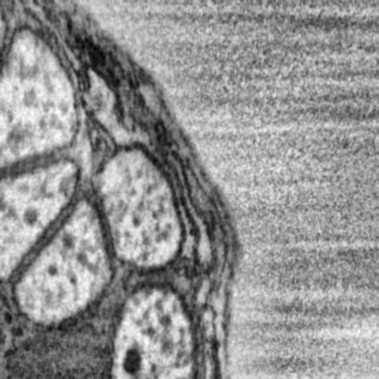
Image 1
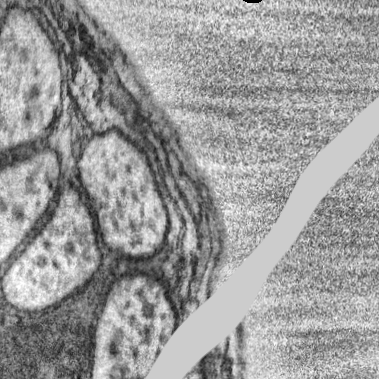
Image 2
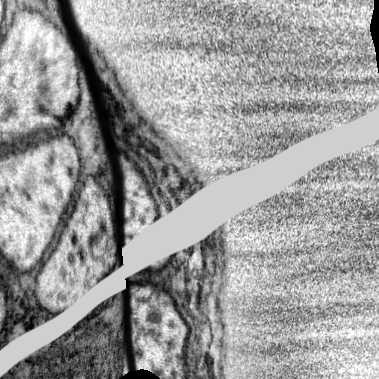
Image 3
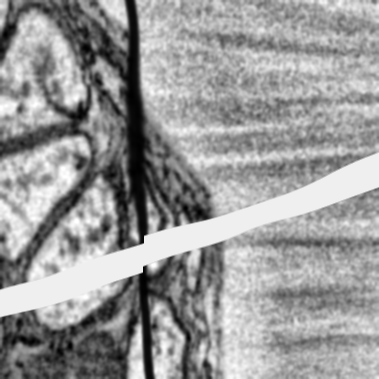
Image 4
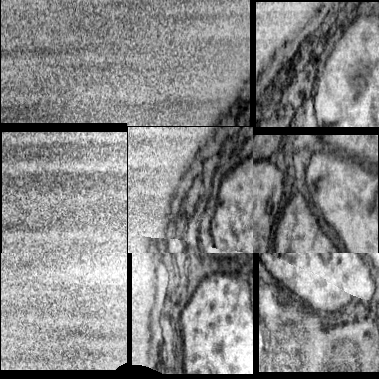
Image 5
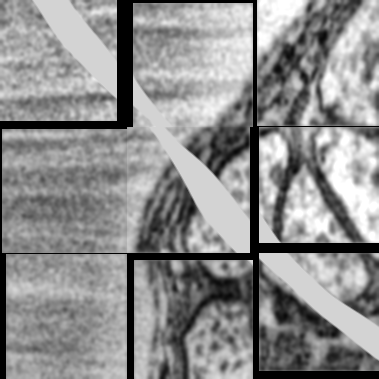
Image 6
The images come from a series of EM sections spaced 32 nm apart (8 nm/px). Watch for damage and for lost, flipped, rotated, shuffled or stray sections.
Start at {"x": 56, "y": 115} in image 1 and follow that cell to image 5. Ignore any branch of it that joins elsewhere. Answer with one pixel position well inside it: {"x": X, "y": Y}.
{"x": 360, "y": 92}

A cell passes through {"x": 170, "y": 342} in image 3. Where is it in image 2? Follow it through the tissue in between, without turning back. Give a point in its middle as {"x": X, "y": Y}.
{"x": 132, "y": 376}

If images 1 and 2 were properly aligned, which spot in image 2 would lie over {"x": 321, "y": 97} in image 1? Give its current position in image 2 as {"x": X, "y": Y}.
{"x": 316, "y": 93}

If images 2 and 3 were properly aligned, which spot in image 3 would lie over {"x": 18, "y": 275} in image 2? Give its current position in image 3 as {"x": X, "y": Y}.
{"x": 50, "y": 276}

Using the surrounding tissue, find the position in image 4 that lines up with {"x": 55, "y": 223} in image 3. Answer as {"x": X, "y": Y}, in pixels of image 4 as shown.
{"x": 46, "y": 217}

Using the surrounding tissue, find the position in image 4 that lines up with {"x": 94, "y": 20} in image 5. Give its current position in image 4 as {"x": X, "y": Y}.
{"x": 274, "y": 8}

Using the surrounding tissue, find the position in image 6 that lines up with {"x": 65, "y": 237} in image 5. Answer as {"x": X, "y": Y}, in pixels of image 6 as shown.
{"x": 66, "y": 242}

